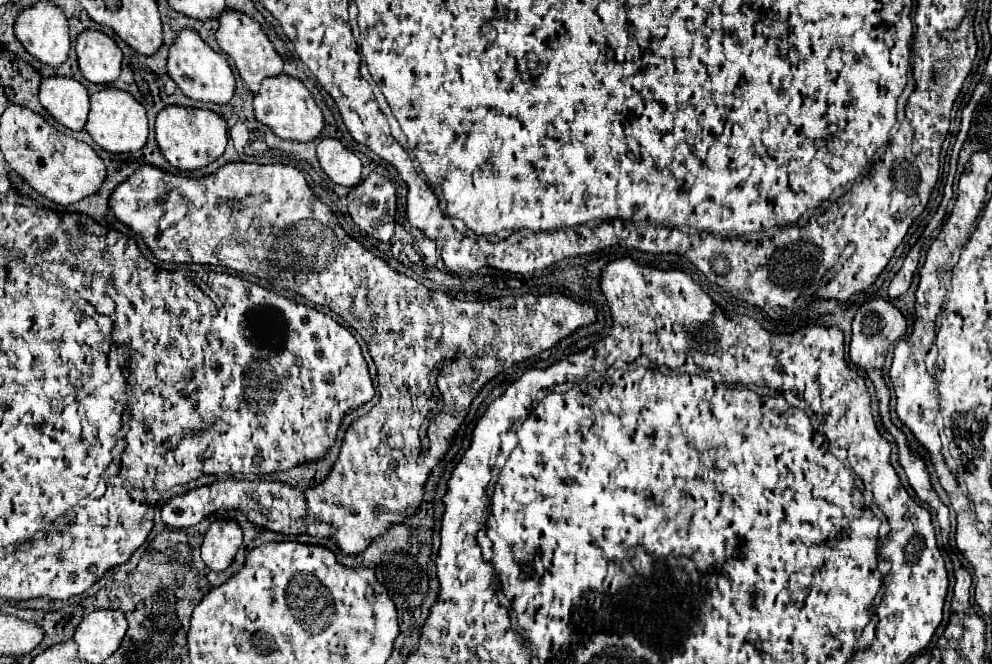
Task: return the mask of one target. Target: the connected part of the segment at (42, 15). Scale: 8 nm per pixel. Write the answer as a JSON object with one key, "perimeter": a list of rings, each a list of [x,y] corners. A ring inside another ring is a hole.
{"perimeter":[[[38,2],[32,10],[24,10],[14,24],[14,32],[16,38],[22,42],[22,46],[26,48],[26,52],[30,56],[34,56],[38,62],[48,64],[52,68],[58,68],[66,62],[68,58],[68,50],[70,50],[70,38],[68,38],[68,20],[62,14],[60,8],[56,8],[54,4],[48,2]]]}

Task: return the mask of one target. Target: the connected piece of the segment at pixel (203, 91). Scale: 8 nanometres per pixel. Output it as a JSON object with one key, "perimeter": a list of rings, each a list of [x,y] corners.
{"perimeter":[[[182,30],[174,40],[174,44],[170,46],[168,72],[170,78],[176,82],[176,86],[182,90],[182,94],[192,100],[228,104],[234,96],[236,80],[226,56],[214,52],[194,30]]]}

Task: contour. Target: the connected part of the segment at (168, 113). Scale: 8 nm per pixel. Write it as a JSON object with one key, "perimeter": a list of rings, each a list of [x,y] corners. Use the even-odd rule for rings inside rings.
{"perimeter":[[[168,106],[156,118],[156,140],[162,156],[180,170],[200,170],[222,156],[228,144],[226,120],[212,110]]]}

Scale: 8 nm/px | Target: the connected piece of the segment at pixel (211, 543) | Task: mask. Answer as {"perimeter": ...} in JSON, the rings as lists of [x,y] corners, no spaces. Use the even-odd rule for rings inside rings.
{"perimeter":[[[216,520],[210,524],[202,542],[202,560],[214,572],[226,570],[242,544],[242,530],[234,520]]]}

